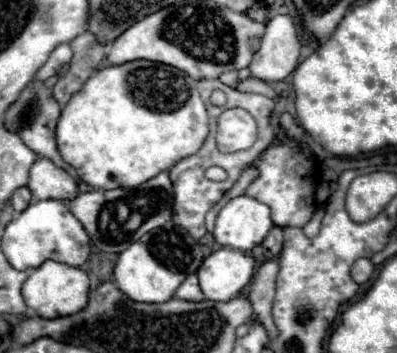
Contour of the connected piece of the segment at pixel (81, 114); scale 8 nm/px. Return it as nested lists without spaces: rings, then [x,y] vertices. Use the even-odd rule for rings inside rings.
[[[134,60],[134,62],[126,62],[122,66],[106,66],[98,72],[94,72],[82,86],[82,90],[78,90],[70,102],[64,106],[62,114],[60,114],[60,120],[58,120],[58,126],[56,126],[56,142],[58,142],[58,150],[60,150],[60,156],[64,158],[64,162],[68,162],[72,168],[76,168],[78,176],[90,184],[92,188],[98,188],[98,190],[112,190],[112,188],[136,188],[138,184],[144,184],[146,180],[154,178],[158,172],[166,172],[170,170],[178,160],[198,152],[204,144],[208,136],[208,112],[206,112],[206,106],[198,94],[198,88],[196,88],[196,80],[192,80],[190,76],[186,76],[186,72],[178,70],[178,68],[172,68],[172,66],[166,66],[166,64],[158,64],[158,62],[148,62],[148,60]]]

